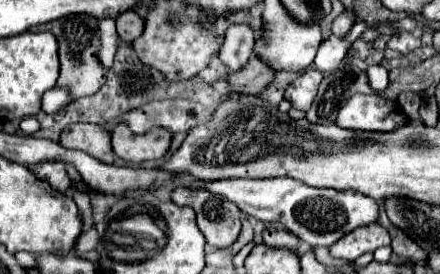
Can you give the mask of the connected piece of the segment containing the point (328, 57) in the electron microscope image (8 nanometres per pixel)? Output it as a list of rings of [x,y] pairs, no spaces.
[[[356,22],[356,26],[350,30],[348,36],[344,36],[344,38],[338,38],[338,36],[326,38],[326,40],[320,44],[320,48],[318,48],[318,54],[316,54],[316,58],[314,58],[314,66],[316,66],[320,72],[324,72],[324,74],[336,70],[336,68],[344,62],[346,52],[348,52],[348,48],[352,46],[352,42],[354,42],[356,38],[360,38],[362,32],[366,32],[368,28],[370,28],[370,26],[368,26],[366,22]]]

